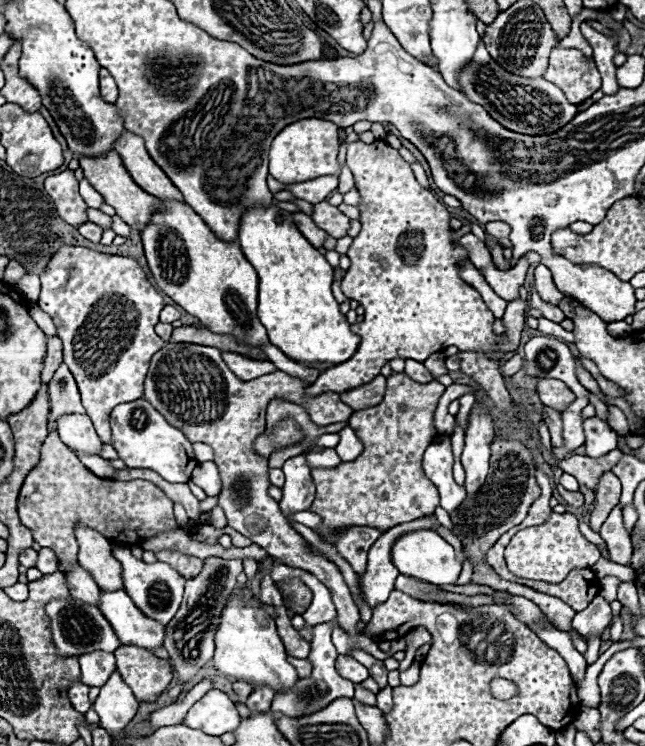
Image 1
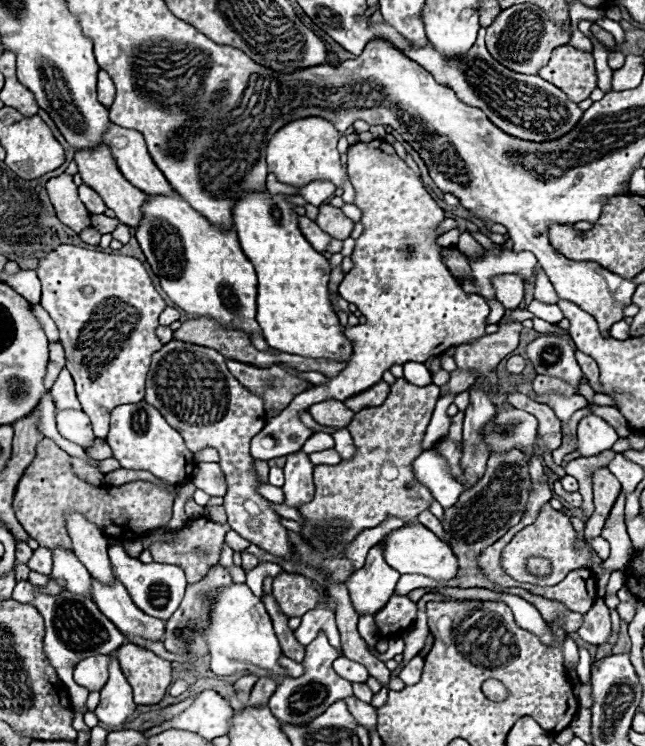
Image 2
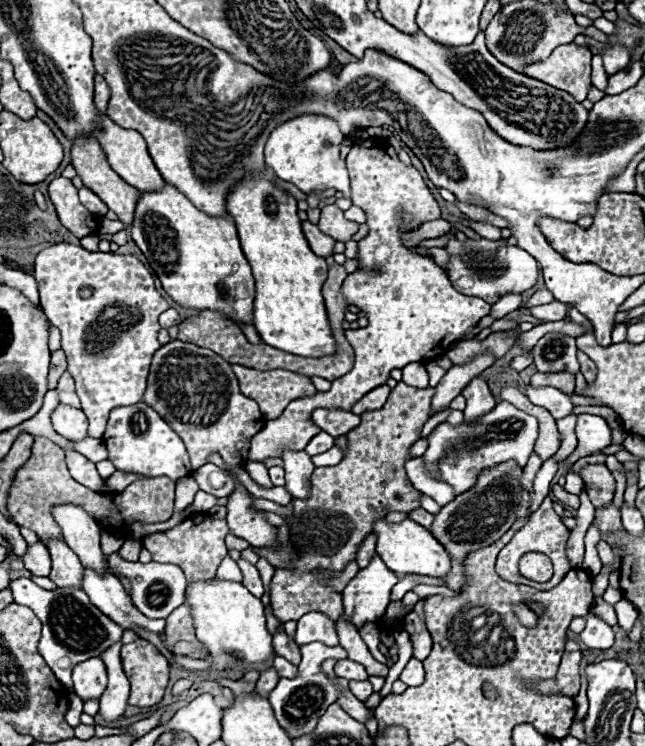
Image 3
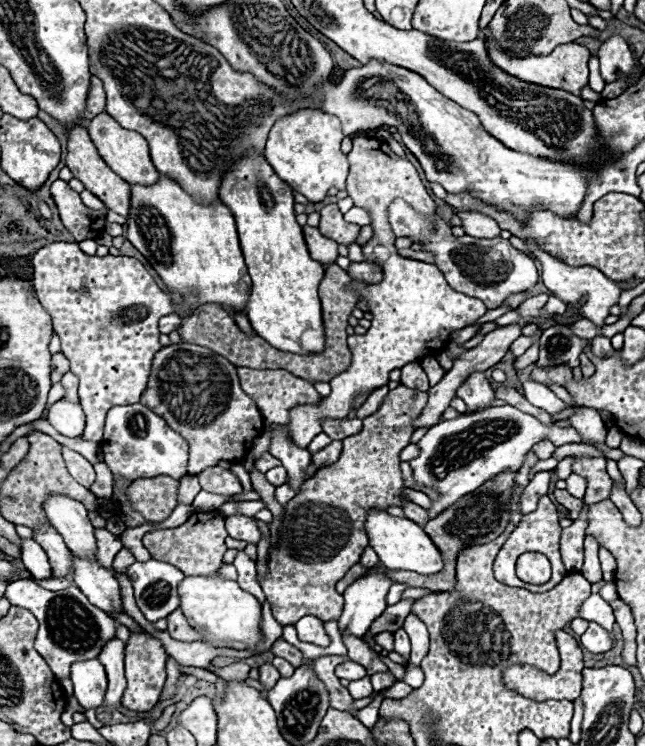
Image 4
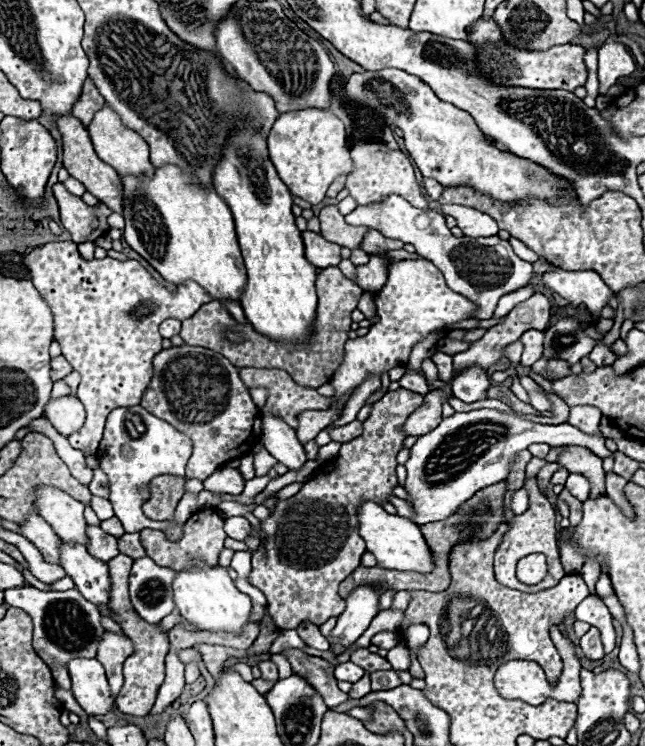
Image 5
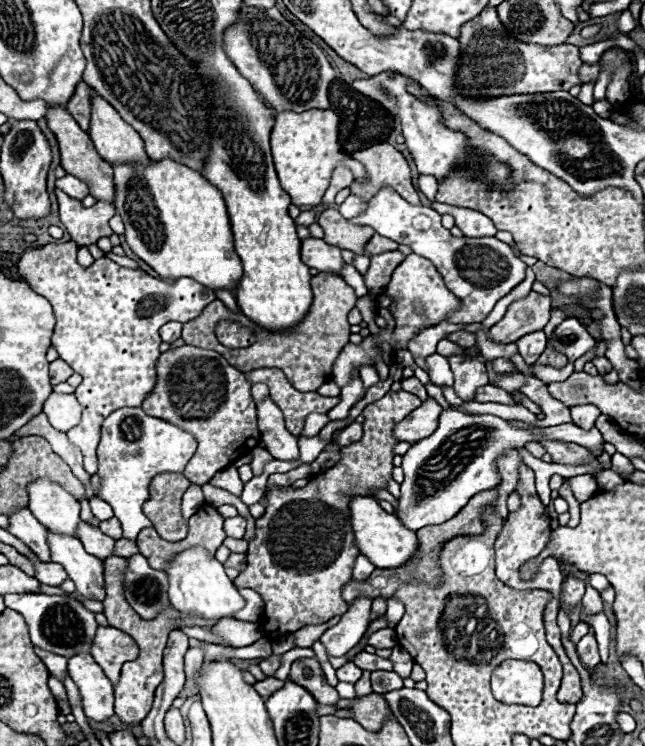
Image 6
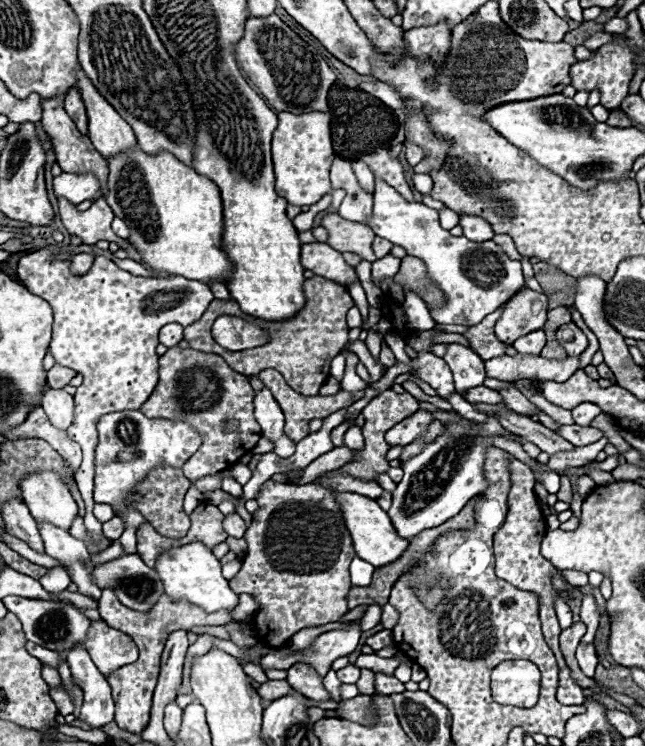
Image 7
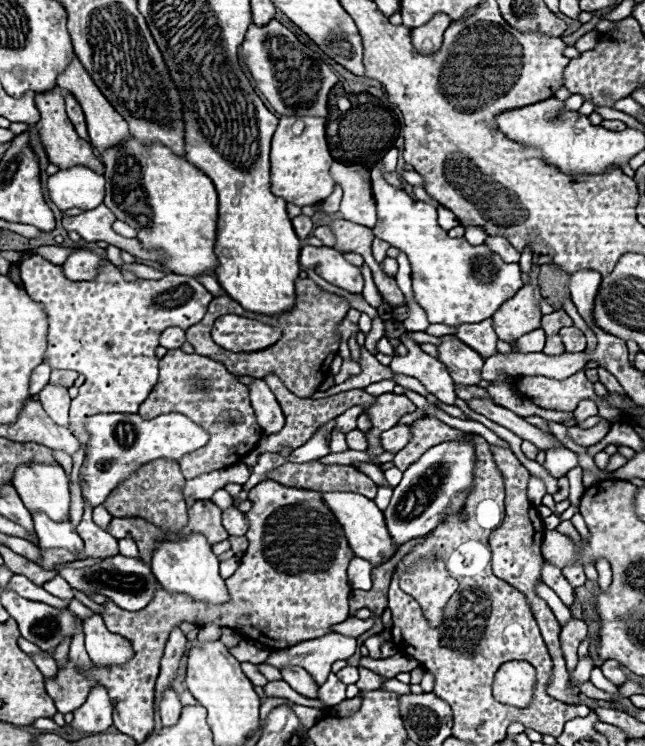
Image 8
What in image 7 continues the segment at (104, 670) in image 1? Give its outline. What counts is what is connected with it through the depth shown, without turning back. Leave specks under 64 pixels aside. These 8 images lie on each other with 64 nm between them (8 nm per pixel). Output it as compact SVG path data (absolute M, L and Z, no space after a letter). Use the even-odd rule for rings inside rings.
M76 644L76 648L68 652L68 664L70 664L72 676L82 684L82 692L84 692L84 704L76 720L86 724L88 728L102 728L108 722L112 722L114 700L112 700L110 686L106 678L98 672L94 662L90 660L82 644Z

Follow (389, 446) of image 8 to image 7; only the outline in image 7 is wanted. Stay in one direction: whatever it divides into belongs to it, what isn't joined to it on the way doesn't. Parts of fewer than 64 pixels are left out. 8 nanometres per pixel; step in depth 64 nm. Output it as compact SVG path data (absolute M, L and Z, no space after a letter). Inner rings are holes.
M418 410L416 414L412 414L410 418L402 420L400 424L396 424L394 428L390 428L386 432L386 442L388 446L406 446L410 442L414 442L418 436L422 436L422 432L428 428L428 424L432 422L432 414Z

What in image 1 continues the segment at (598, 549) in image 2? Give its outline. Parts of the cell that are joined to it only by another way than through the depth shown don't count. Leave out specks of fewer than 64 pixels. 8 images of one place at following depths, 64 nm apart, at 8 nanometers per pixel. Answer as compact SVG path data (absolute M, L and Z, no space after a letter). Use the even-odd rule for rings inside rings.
M579 521L579 529L583 536L594 544L600 551L602 549L601 547L607 548L606 543L601 538L600 534L594 532L586 523Z

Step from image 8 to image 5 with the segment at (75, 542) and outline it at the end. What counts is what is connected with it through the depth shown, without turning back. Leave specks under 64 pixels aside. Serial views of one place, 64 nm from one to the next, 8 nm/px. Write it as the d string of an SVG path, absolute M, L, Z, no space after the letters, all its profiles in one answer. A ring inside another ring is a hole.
M60 544L60 566L74 580L78 592L92 604L106 604L110 598L108 566L90 556L82 544Z

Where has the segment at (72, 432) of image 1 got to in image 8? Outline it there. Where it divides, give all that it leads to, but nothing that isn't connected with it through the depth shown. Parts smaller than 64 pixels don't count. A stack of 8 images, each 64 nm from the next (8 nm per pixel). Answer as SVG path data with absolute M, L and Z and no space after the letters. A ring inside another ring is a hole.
M46 384L40 394L38 394L40 404L44 406L46 414L58 424L58 426L68 426L68 410L70 410L70 396L68 388L64 386L54 386Z

